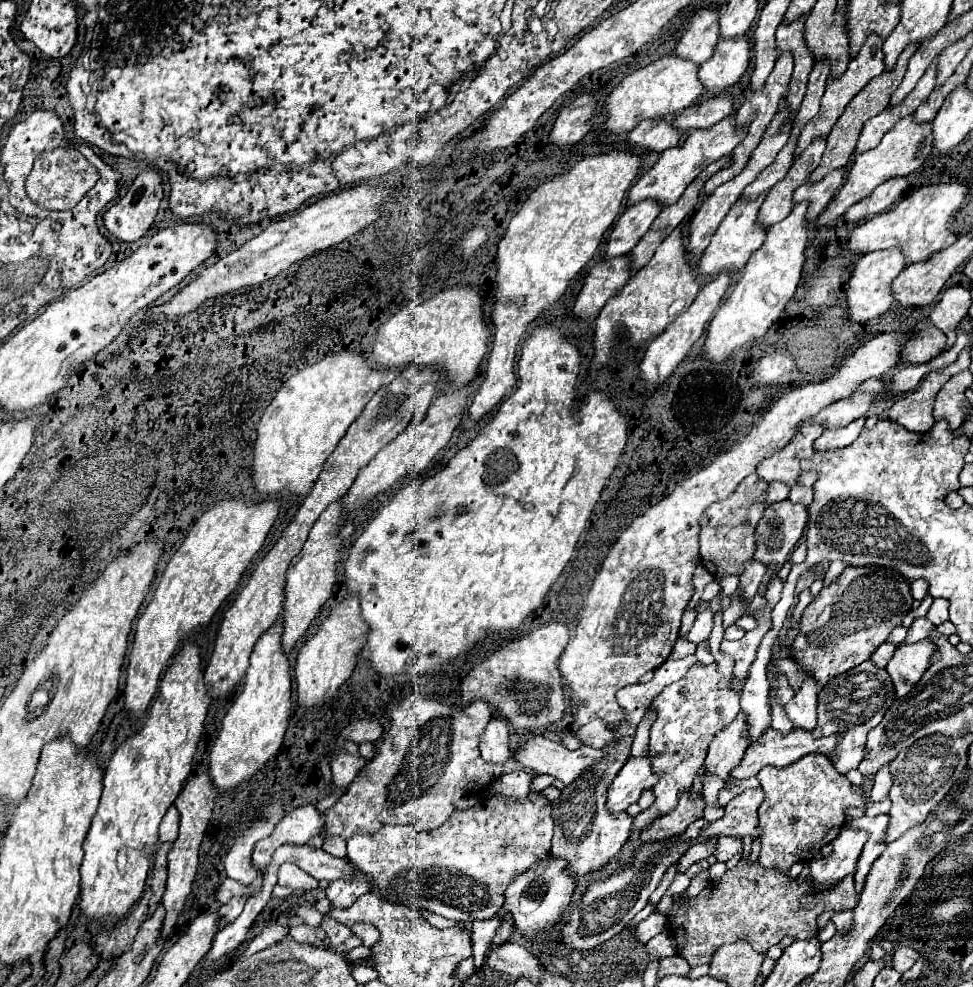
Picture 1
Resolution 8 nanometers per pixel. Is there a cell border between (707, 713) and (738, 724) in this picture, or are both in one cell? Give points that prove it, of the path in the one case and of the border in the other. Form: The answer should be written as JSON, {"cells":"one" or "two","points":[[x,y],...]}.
{"cells":"two","points":[[688,791],[690,791],[693,785],[693,780],[696,779],[697,772],[703,767],[713,738],[742,713]]}

